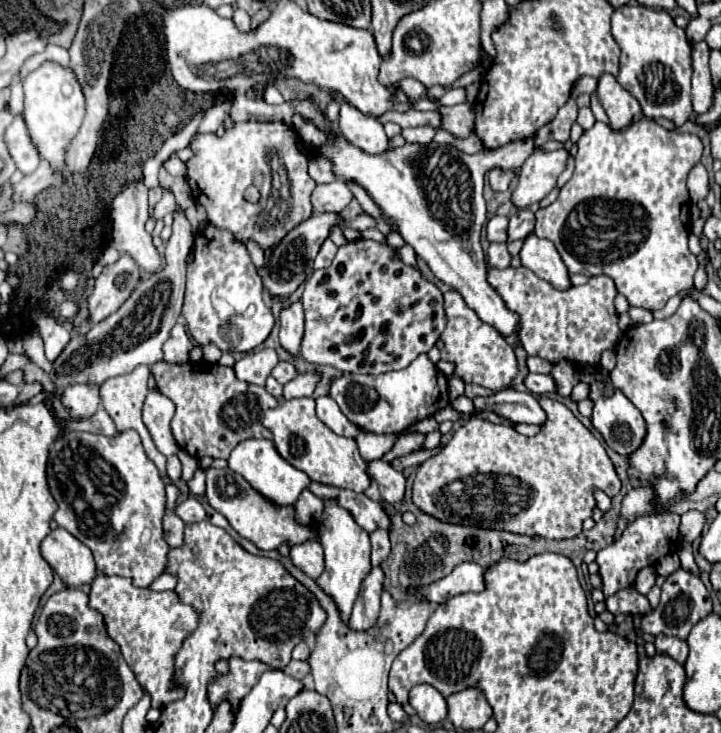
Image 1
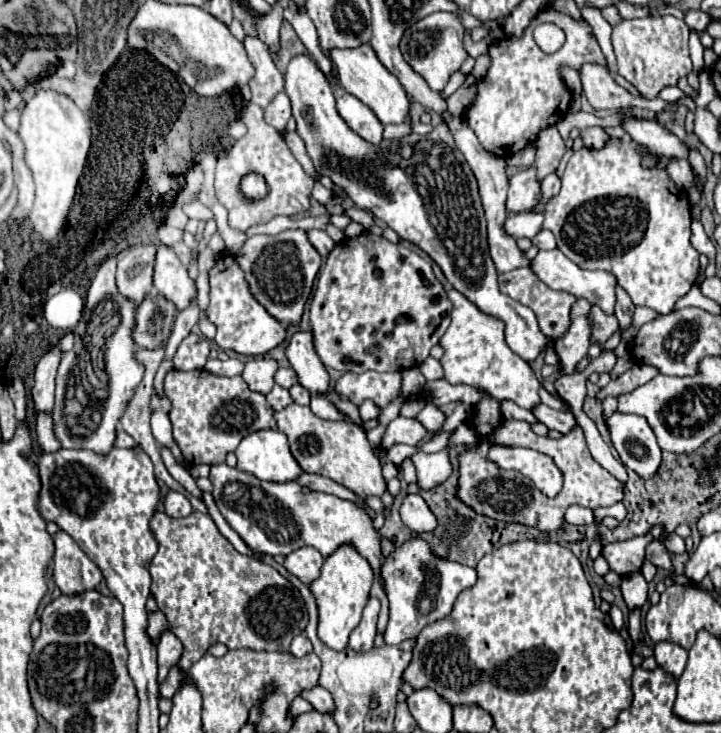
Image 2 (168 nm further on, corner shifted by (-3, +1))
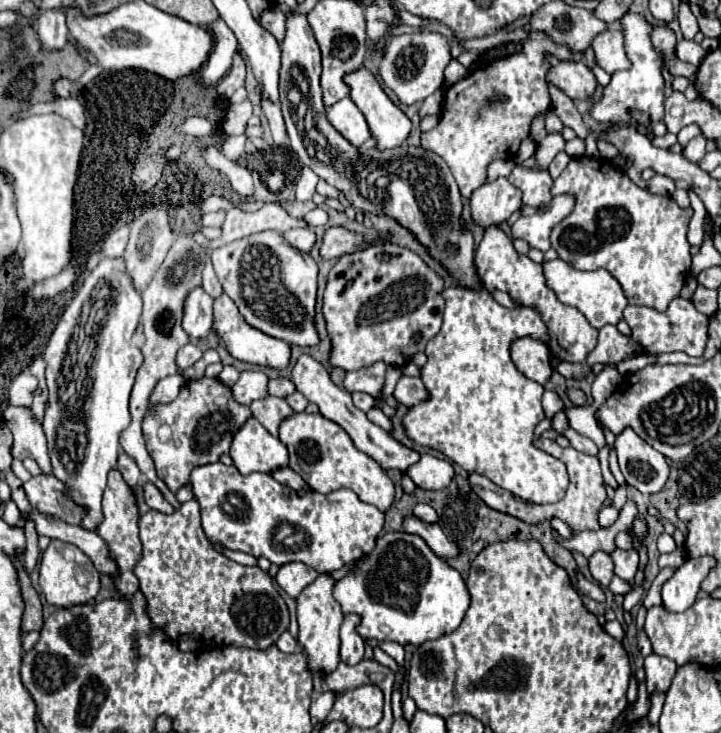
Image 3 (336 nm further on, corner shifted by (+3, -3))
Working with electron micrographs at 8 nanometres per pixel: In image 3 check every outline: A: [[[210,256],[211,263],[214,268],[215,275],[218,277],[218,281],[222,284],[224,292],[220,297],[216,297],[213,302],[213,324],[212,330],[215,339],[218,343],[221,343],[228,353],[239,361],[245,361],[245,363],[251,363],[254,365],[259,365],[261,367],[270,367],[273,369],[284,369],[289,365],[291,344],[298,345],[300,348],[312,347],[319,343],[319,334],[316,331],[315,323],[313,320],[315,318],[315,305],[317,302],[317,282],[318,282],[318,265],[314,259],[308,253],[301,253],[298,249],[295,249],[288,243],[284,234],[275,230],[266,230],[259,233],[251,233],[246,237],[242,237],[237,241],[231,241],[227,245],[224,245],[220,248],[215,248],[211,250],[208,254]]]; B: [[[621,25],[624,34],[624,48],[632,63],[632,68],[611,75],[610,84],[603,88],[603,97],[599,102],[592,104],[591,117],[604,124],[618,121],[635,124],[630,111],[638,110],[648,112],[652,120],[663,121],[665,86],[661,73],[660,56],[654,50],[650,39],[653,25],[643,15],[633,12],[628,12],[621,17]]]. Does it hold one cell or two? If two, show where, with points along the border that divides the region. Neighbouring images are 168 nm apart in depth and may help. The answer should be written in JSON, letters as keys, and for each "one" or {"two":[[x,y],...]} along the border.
{"A":{"two":[[224,292],[250,324],[290,344]]},"B":"one"}

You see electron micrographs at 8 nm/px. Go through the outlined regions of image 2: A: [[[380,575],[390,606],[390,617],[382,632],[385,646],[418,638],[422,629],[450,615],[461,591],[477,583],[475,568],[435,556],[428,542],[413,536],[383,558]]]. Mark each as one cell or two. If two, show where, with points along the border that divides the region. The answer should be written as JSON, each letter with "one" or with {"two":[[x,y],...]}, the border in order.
{"A":"one"}

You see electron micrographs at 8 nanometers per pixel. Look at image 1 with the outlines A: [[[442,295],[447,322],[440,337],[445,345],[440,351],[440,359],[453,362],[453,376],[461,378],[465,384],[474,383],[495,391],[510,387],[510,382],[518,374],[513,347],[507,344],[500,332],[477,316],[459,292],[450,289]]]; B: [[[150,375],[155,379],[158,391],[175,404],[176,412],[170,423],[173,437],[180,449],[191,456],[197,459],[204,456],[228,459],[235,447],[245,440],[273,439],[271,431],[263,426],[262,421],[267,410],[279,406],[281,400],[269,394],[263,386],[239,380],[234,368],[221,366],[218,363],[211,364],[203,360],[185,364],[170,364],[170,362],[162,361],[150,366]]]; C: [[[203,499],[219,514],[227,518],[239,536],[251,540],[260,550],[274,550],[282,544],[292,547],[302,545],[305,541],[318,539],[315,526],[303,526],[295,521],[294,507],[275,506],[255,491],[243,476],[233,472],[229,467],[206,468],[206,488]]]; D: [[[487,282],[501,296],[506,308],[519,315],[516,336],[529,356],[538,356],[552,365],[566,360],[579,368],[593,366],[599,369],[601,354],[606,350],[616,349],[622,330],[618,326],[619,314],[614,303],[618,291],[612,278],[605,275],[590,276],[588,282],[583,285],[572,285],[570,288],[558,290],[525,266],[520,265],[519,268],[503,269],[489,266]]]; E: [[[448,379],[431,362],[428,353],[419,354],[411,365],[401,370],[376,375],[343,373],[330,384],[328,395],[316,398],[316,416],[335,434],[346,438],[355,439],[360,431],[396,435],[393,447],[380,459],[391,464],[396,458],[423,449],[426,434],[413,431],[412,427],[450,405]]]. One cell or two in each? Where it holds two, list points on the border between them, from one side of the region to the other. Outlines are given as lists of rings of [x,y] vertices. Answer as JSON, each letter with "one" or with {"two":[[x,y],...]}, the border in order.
{"A":"one","B":"one","C":"one","D":"one","E":{"two":[[328,394],[340,412],[360,430]]}}

